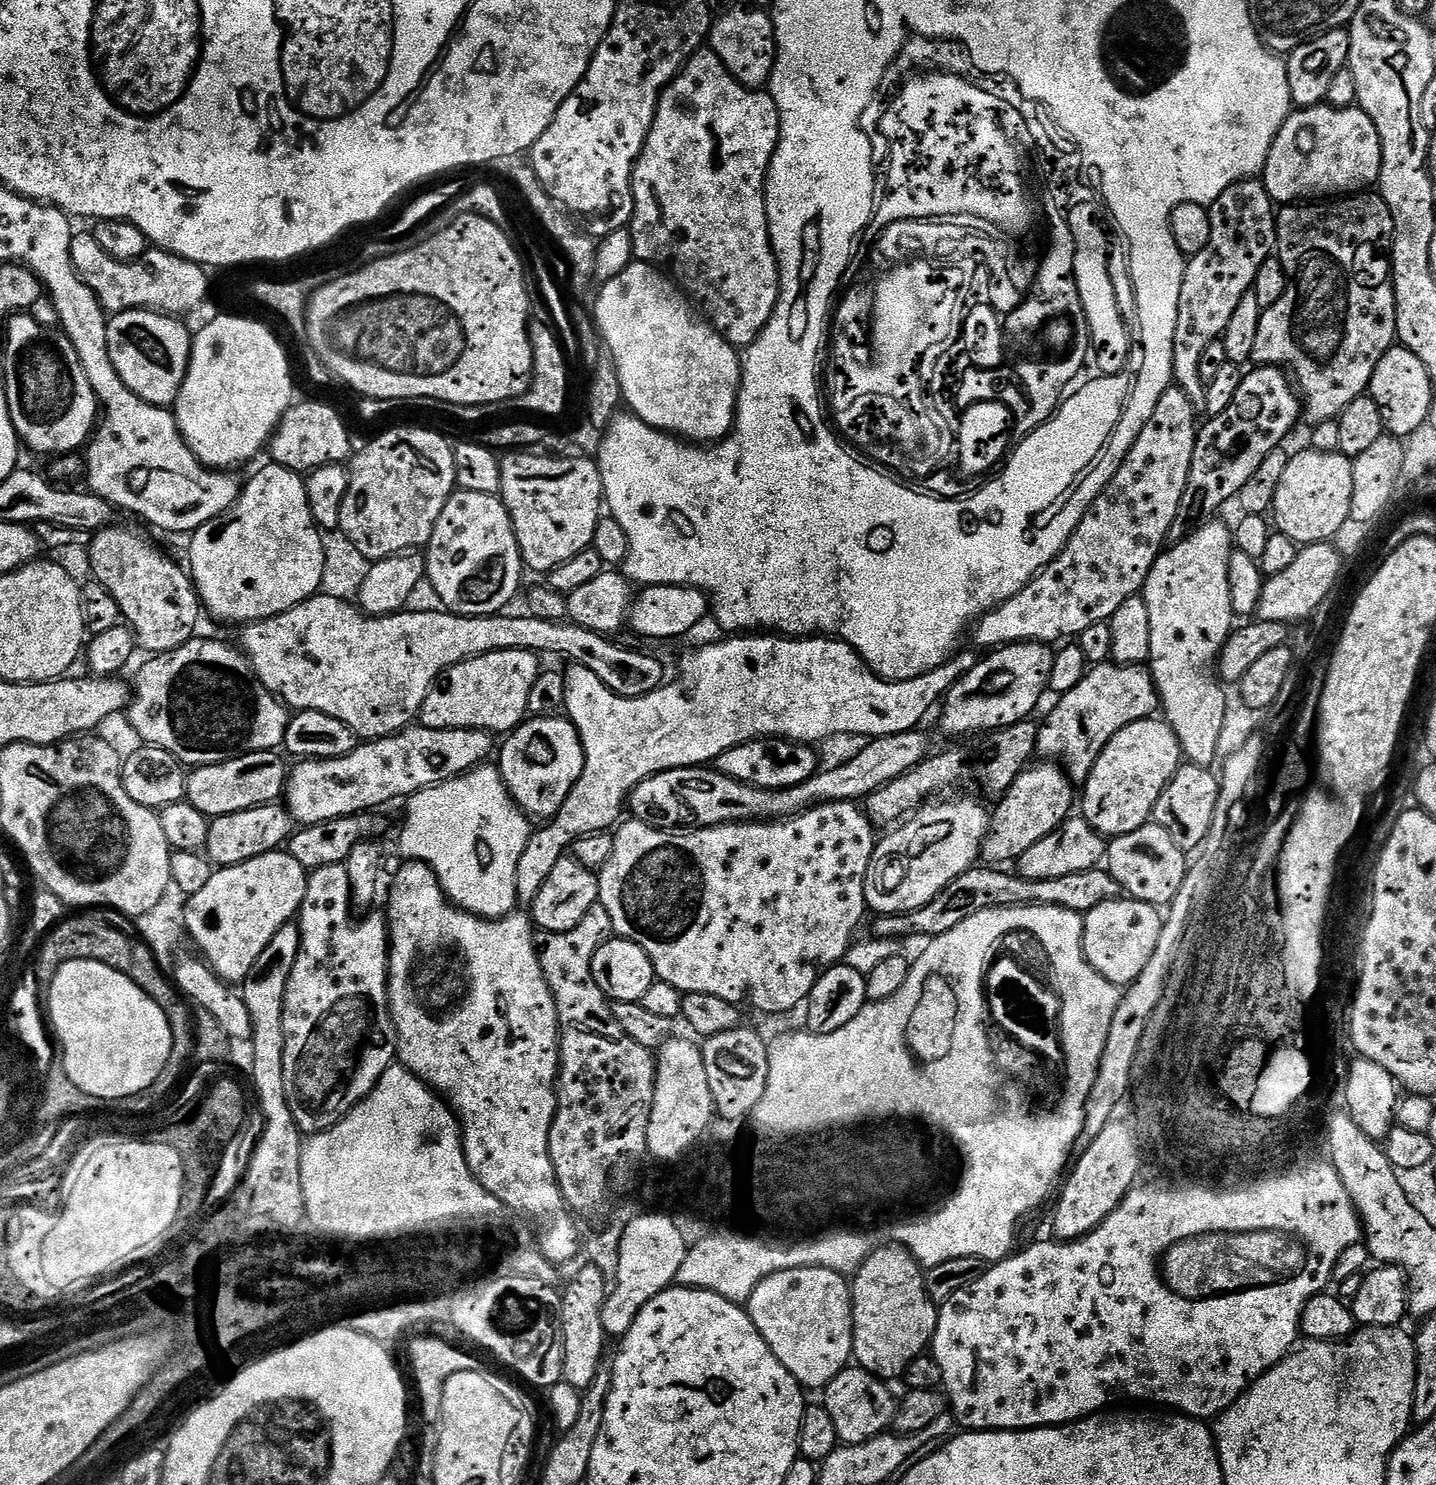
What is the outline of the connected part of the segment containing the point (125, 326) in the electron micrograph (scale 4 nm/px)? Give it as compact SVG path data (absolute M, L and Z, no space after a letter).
M147 308L118 312L108 321L108 357L118 370L118 378L135 396L148 404L172 406L188 373L192 337L193 333L177 317L149 312Z

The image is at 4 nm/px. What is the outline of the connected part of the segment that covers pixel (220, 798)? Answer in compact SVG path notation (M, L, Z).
M279 751L251 752L245 756L233 756L221 764L193 767L186 776L186 800L207 818L275 804L285 795L290 771L283 759L285 757Z

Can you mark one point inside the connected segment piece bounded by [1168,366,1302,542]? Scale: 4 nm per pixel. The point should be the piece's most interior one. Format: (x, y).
(1228, 450)

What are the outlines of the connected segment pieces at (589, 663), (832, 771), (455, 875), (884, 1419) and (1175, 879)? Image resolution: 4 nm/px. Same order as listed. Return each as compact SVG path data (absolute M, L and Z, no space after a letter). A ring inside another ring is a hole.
M317 594L269 620L257 620L243 625L241 632L244 633L238 644L261 686L277 700L292 710L330 714L330 718L338 718L338 722L347 726L353 736L364 742L381 740L409 727L419 717L420 707L433 682L447 668L487 652L526 650L537 654L553 652L556 656L565 656L565 661L581 664L586 666L586 670L598 674L600 681L622 698L638 698L650 694L666 680L662 661L655 660L644 652L611 644L608 641L611 639L605 633L586 630L571 622L534 618L527 614L457 616L447 610L412 611L394 612L391 616L365 616L355 603Z
M913 730L902 734L890 734L878 736L867 741L868 744L861 752L853 754L849 760L836 764L833 768L817 771L815 776L802 782L798 786L789 788L755 788L753 784L738 782L726 774L717 772L715 767L701 766L698 768L675 768L669 772L659 772L653 776L647 776L637 788L635 788L626 801L626 808L635 819L650 825L652 828L660 828L664 832L677 830L695 830L697 828L713 828L719 824L742 824L745 822L767 822L769 820L782 820L790 816L796 816L808 808L815 808L817 804L829 802L853 802L863 801L874 790L894 782L894 778L907 776L910 770L917 768L929 755L928 736L924 730Z
M485 762L471 772L455 776L453 780L415 792L407 797L406 804L408 813L400 828L400 852L404 855L403 859L419 860L426 865L436 876L445 896L462 911L472 916L481 916L483 920L498 920L502 916L511 915L518 904L514 895L516 868L532 836L534 824L513 802L500 776L499 767L495 763Z
M849 1366L842 1369L823 1389L822 1407L834 1420L834 1430L838 1430L841 1445L866 1442L893 1427L898 1400L892 1397L891 1390L884 1384L887 1383L874 1373L859 1366Z
M1155 822L1138 826L1138 830L1130 830L1130 834L1111 837L1106 844L1106 870L1114 878L1114 882L1118 882L1121 893L1147 904L1168 906L1186 880L1189 867L1189 857L1180 849L1178 842L1174 842L1174 838L1170 838L1170 834L1166 834L1166 830L1162 830L1162 826Z

